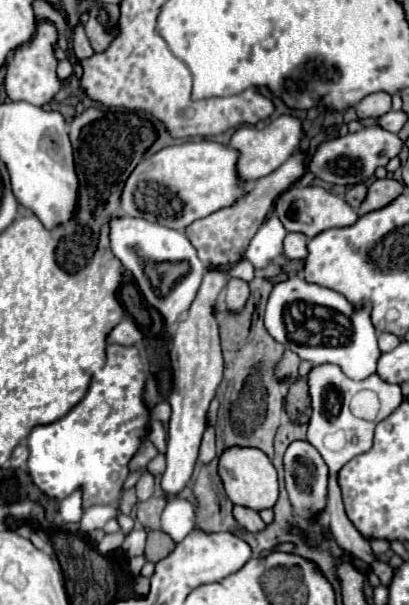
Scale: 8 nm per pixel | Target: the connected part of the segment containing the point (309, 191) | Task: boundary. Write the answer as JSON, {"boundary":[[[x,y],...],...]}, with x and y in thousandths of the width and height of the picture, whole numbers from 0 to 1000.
{"boundary":[[[711,309],[677,329],[672,355],[687,362],[702,382],[736,382],[751,392],[770,392],[785,382],[814,375],[853,375],[878,362],[878,355],[834,326],[785,309]]]}

